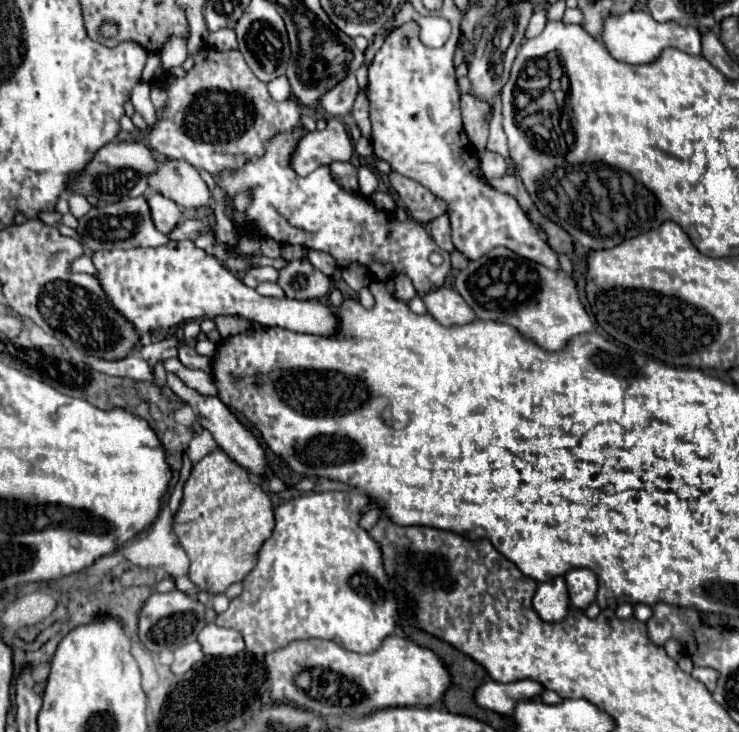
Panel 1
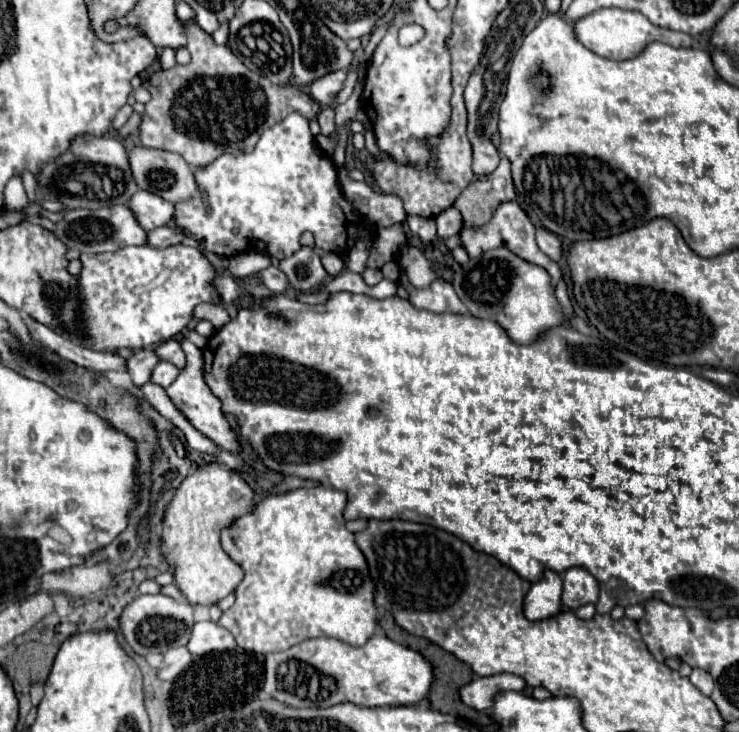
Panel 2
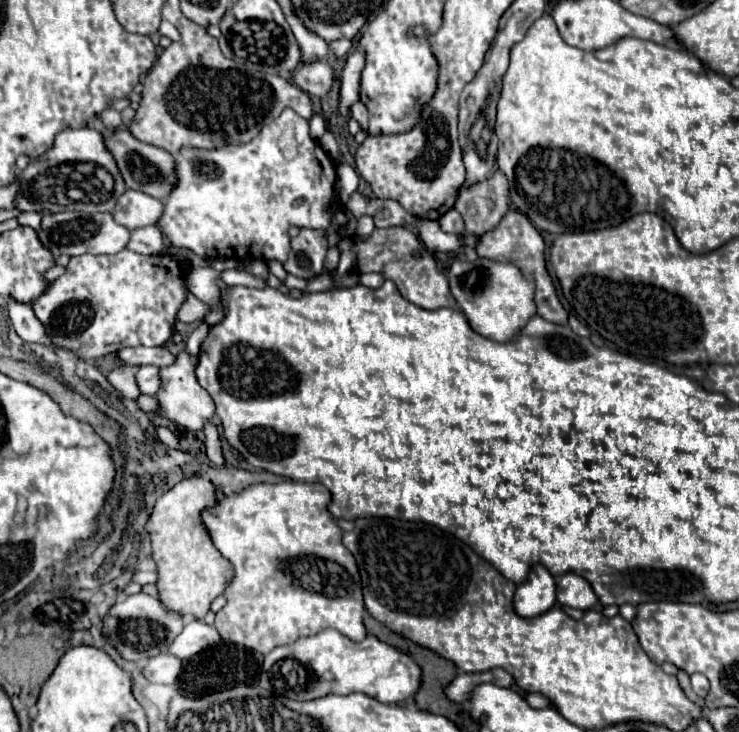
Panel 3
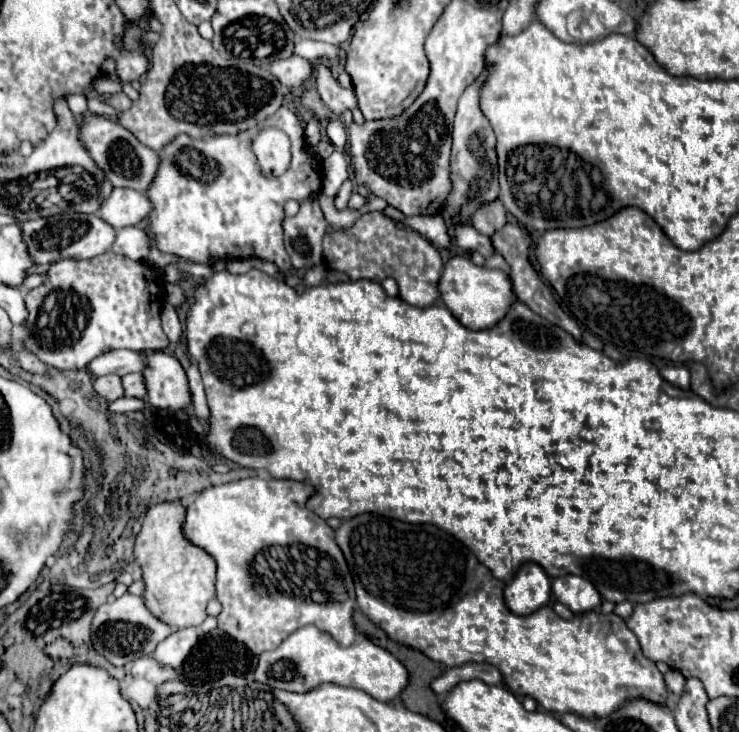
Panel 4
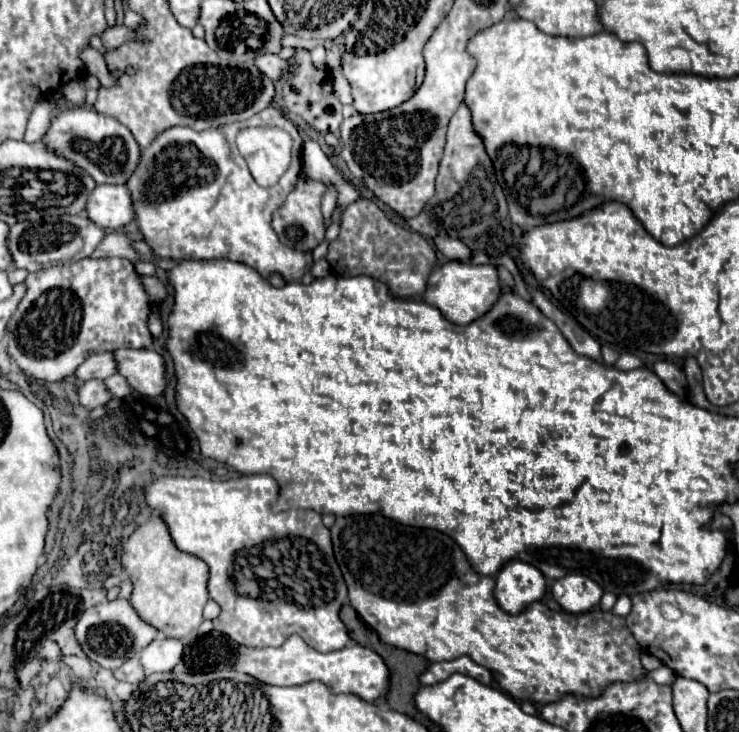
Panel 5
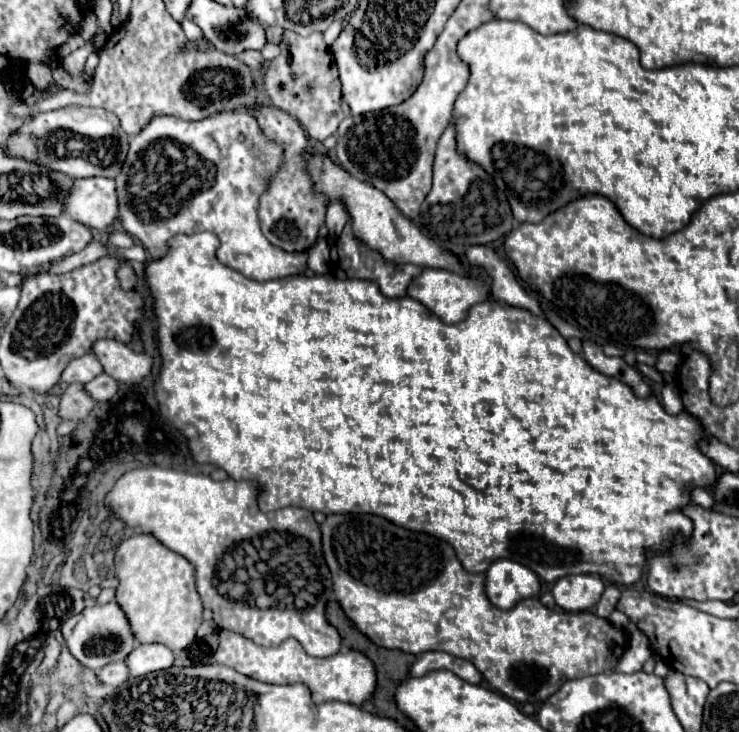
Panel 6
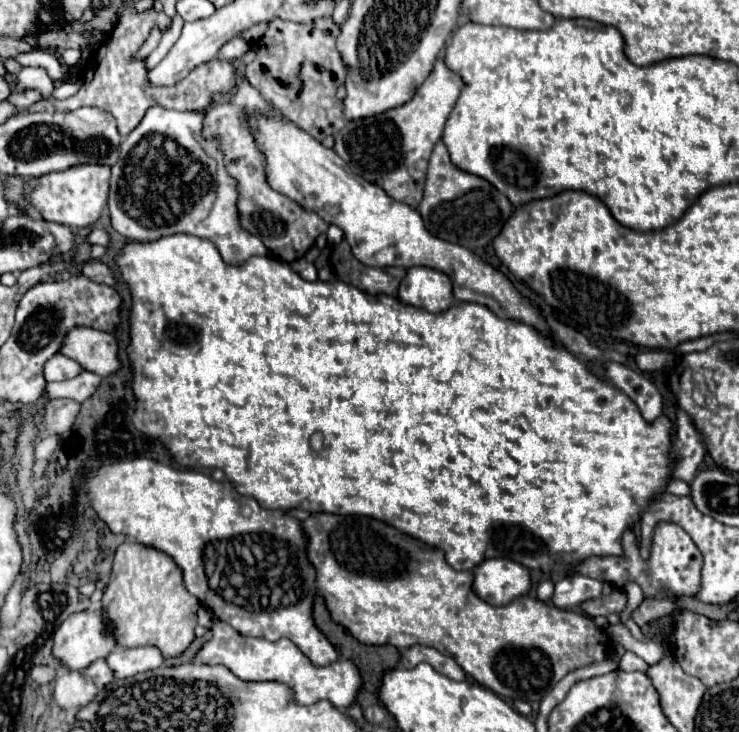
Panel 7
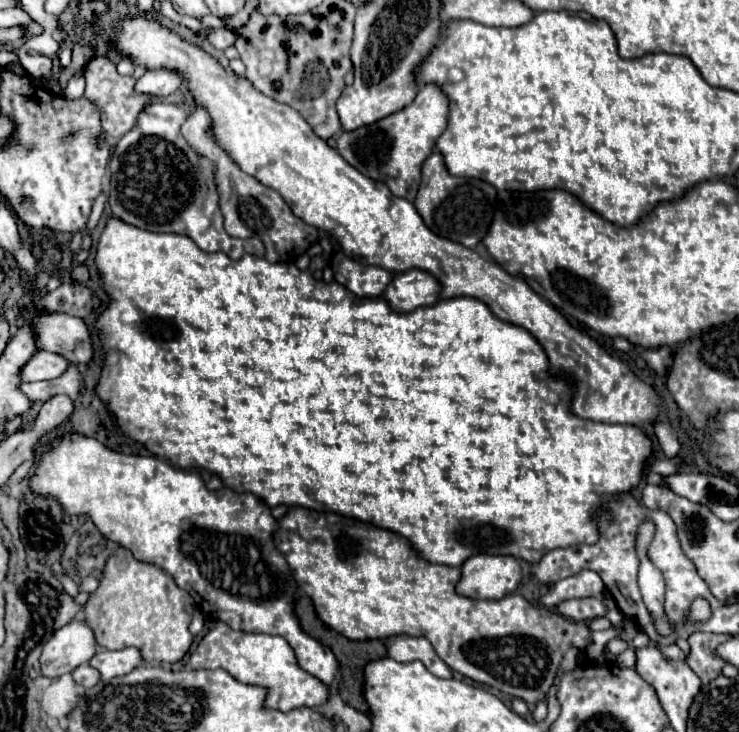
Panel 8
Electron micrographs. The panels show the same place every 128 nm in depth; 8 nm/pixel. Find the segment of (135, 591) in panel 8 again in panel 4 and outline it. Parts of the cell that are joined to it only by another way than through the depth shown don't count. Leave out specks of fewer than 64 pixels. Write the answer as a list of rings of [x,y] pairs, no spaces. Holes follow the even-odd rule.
[[[180,502],[156,504],[148,510],[142,530],[134,542],[134,560],[142,568],[144,604],[172,630],[199,627],[206,620],[206,604],[214,598],[216,564],[202,548],[192,546],[182,536],[184,506]]]

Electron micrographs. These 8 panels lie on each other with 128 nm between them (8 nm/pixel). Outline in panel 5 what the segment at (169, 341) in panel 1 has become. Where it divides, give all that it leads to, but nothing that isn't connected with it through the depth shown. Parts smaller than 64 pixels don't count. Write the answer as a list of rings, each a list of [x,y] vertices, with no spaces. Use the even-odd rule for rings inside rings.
[[[88,380],[82,386],[78,386],[78,404],[92,410],[98,406],[104,406],[110,400],[110,392],[106,390],[102,380]]]

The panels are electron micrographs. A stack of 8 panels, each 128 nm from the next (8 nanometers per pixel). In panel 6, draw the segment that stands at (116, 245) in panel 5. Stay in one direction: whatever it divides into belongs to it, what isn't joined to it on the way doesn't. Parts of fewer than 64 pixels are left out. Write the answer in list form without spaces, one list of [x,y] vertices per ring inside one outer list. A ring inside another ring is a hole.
[[[90,242],[84,250],[72,254],[72,256],[66,256],[66,258],[62,258],[62,260],[58,260],[58,262],[52,262],[46,272],[50,272],[50,274],[66,274],[66,272],[70,272],[70,270],[74,270],[74,268],[80,268],[80,266],[84,266],[84,264],[96,262],[96,260],[102,258],[106,252],[108,252],[108,250],[106,250],[104,244],[100,244],[100,242]]]

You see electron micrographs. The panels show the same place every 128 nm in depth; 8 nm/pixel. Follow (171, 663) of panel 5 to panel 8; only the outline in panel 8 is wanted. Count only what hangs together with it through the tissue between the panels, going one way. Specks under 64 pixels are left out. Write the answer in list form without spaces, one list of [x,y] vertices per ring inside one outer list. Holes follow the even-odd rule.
[[[124,648],[118,652],[100,650],[100,652],[96,652],[96,656],[88,664],[100,672],[104,682],[108,682],[114,676],[128,674],[130,670],[140,666],[142,658],[140,658],[140,652],[136,648]]]

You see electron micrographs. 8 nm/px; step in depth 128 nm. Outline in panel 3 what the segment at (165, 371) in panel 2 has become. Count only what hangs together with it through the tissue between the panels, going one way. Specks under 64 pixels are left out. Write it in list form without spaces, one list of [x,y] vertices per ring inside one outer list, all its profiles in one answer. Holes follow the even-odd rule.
[[[140,366],[136,372],[136,384],[138,384],[142,394],[154,396],[158,392],[158,386],[160,386],[158,368],[156,366]]]

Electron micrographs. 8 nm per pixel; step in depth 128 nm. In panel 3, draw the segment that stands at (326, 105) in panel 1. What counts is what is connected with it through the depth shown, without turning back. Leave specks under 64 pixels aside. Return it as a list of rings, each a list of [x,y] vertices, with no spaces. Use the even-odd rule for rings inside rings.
[[[312,60],[312,64],[300,64],[296,70],[292,70],[292,84],[300,90],[308,92],[310,96],[326,96],[332,88],[332,66],[326,60]]]

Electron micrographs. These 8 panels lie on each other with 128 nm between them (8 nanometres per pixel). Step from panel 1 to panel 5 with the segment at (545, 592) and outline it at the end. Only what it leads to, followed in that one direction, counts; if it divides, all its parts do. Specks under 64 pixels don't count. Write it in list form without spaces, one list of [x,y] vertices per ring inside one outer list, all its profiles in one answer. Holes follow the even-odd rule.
[[[510,560],[496,574],[494,596],[500,608],[518,614],[528,604],[540,600],[546,592],[546,578],[538,568],[520,560]]]

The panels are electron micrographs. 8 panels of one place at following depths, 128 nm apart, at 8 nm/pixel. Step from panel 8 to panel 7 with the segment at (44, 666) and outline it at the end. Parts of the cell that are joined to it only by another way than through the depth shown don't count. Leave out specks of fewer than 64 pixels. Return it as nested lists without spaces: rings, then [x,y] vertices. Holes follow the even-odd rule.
[[[100,610],[78,612],[78,614],[72,614],[70,618],[66,618],[54,632],[52,656],[56,660],[60,660],[68,670],[84,670],[94,660],[106,658],[114,650],[114,646],[116,646],[114,636],[112,636],[112,632],[104,630],[104,620],[102,620]]]

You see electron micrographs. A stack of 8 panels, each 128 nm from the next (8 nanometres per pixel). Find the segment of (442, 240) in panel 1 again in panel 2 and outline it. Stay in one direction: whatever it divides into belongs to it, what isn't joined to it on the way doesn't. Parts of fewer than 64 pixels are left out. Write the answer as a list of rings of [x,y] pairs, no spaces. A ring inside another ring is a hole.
[[[454,206],[448,208],[448,210],[444,210],[444,212],[436,218],[438,236],[440,236],[440,238],[450,238],[450,236],[454,236],[454,224],[458,224],[458,218],[462,218],[462,216],[460,216],[460,212],[458,212]]]

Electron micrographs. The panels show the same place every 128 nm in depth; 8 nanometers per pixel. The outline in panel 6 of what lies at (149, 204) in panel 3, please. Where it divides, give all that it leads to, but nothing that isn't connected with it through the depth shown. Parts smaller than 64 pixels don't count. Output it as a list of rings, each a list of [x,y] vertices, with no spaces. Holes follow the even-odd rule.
[[[104,176],[74,180],[72,192],[64,198],[64,214],[96,230],[108,228],[116,218],[116,210],[118,200],[114,180]]]

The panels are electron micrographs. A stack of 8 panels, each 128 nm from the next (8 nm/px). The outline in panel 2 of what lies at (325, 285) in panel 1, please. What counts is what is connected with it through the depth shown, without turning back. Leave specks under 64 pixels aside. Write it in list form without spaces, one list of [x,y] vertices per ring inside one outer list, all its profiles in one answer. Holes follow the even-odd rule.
[[[314,246],[300,248],[290,258],[280,260],[280,270],[288,276],[292,288],[300,292],[310,292],[328,278],[320,256],[314,252]]]

